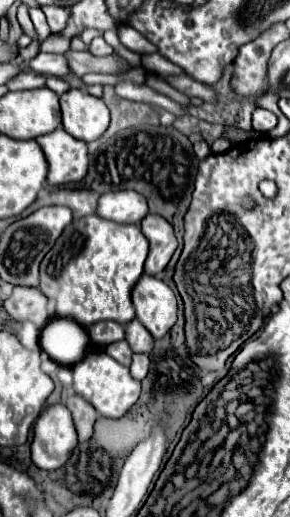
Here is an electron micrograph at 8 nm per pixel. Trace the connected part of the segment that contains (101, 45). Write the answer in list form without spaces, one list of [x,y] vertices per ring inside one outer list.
[[[94,37],[92,43],[90,43],[90,53],[94,53],[94,55],[110,55],[110,53],[114,53],[114,49],[102,37]]]

